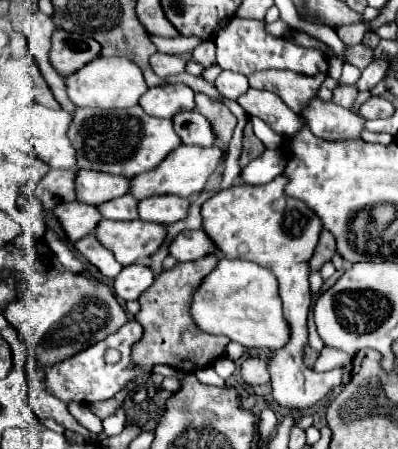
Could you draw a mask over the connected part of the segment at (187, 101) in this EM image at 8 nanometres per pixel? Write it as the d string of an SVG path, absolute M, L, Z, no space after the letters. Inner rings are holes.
M163 84L149 88L141 100L139 106L153 114L155 118L173 118L181 110L193 110L193 90L185 84ZM167 114L167 116L165 116Z

